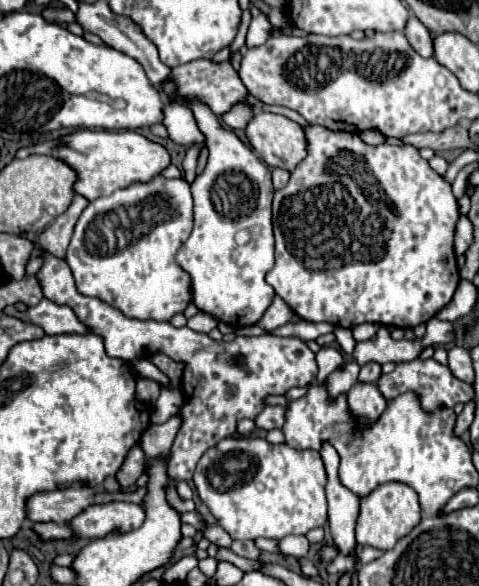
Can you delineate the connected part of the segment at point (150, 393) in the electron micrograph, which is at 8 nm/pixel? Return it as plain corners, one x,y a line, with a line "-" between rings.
139,378
136,382
136,397
144,405
152,405
160,395
160,385
148,378

